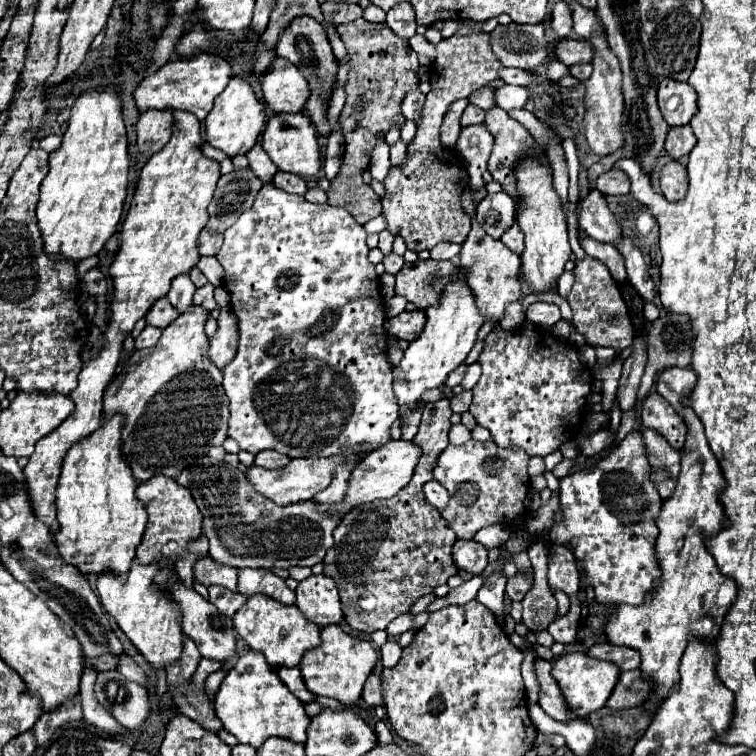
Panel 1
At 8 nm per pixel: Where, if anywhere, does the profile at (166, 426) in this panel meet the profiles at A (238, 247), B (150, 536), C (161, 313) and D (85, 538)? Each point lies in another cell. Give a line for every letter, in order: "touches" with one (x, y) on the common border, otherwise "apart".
A: touches (227, 399)
B: touches (149, 478)
C: touches (171, 322)
D: touches (121, 443)

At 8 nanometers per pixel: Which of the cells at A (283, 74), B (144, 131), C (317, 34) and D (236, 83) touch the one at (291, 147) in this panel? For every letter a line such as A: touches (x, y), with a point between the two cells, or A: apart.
A: touches (290, 112)
B: apart
C: touches (311, 123)
D: touches (263, 130)

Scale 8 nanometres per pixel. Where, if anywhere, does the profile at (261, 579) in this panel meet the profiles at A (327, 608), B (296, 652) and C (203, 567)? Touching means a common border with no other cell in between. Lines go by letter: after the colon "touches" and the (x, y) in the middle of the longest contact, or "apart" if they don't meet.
A: touches (295, 596)
B: touches (272, 598)
C: touches (237, 579)

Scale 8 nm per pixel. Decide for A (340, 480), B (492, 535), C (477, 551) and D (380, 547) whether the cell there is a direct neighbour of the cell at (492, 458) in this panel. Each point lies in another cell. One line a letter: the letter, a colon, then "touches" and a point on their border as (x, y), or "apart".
A: apart
B: touches (491, 524)
C: touches (465, 539)
D: touches (449, 526)

